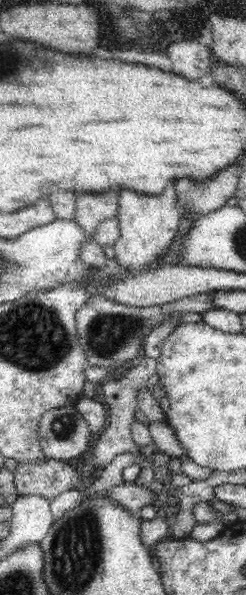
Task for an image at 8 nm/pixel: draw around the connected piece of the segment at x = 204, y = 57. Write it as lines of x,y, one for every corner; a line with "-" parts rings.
179,39
166,49
172,63
172,74
195,81
211,69
212,46
205,46
195,39

